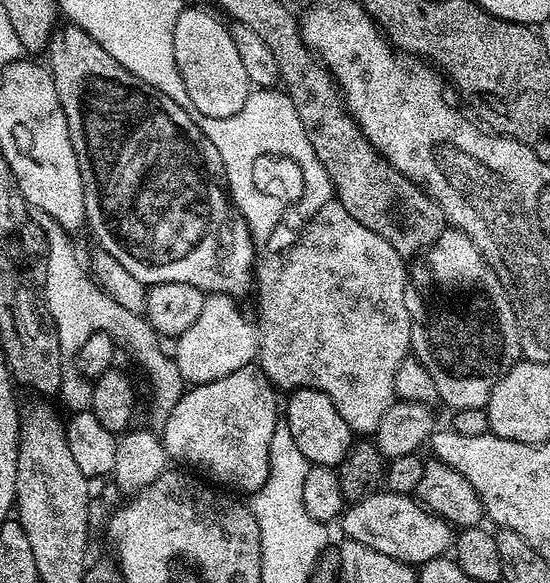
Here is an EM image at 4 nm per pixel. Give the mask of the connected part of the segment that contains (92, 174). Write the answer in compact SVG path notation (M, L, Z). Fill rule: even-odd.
M77 26L59 27L50 41L48 49L48 67L56 82L56 94L60 94L60 106L64 106L64 114L68 118L68 134L72 138L72 146L78 155L80 170L82 171L82 185L84 186L84 198L86 199L86 218L88 228L94 231L98 239L97 247L107 252L124 266L128 273L143 282L150 284L163 284L164 282L188 282L188 286L196 286L201 292L219 292L225 296L242 298L246 291L251 291L256 280L256 259L254 251L256 245L244 219L239 212L232 207L230 193L226 186L226 171L220 153L212 142L196 126L193 116L189 116L172 98L168 98L162 92L158 92L152 86L148 86L140 78L136 78L100 42L92 39L83 28Z

